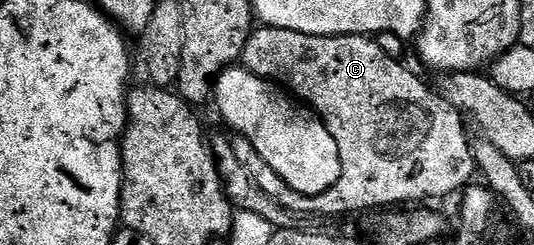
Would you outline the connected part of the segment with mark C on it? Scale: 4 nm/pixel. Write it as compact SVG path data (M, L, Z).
M261 26L250 32L240 63L248 72L254 72L264 80L272 80L292 93L298 101L308 105L324 122L327 130L331 130L335 146L339 146L339 182L323 194L304 196L299 194L299 190L291 190L291 186L287 186L287 182L271 170L271 166L258 161L255 146L251 146L249 140L237 138L232 141L235 158L239 158L241 165L259 178L261 189L270 198L291 213L345 216L348 212L369 212L372 208L385 210L390 206L407 206L403 204L409 204L412 200L433 202L429 200L449 196L452 192L460 193L477 172L471 136L465 133L467 124L461 113L450 106L440 91L432 92L411 69L404 68L406 65L402 61L387 58L372 36L312 36L299 34L295 30Z

